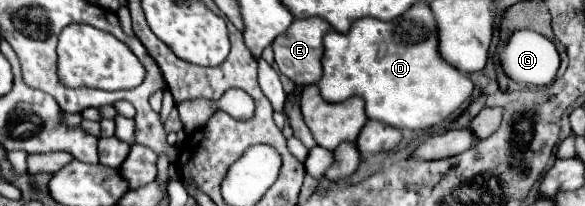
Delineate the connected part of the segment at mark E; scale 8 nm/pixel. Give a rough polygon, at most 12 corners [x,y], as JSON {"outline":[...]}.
{"outline":[[322,18],[294,20],[272,42],[282,74],[296,86],[322,78]]}

